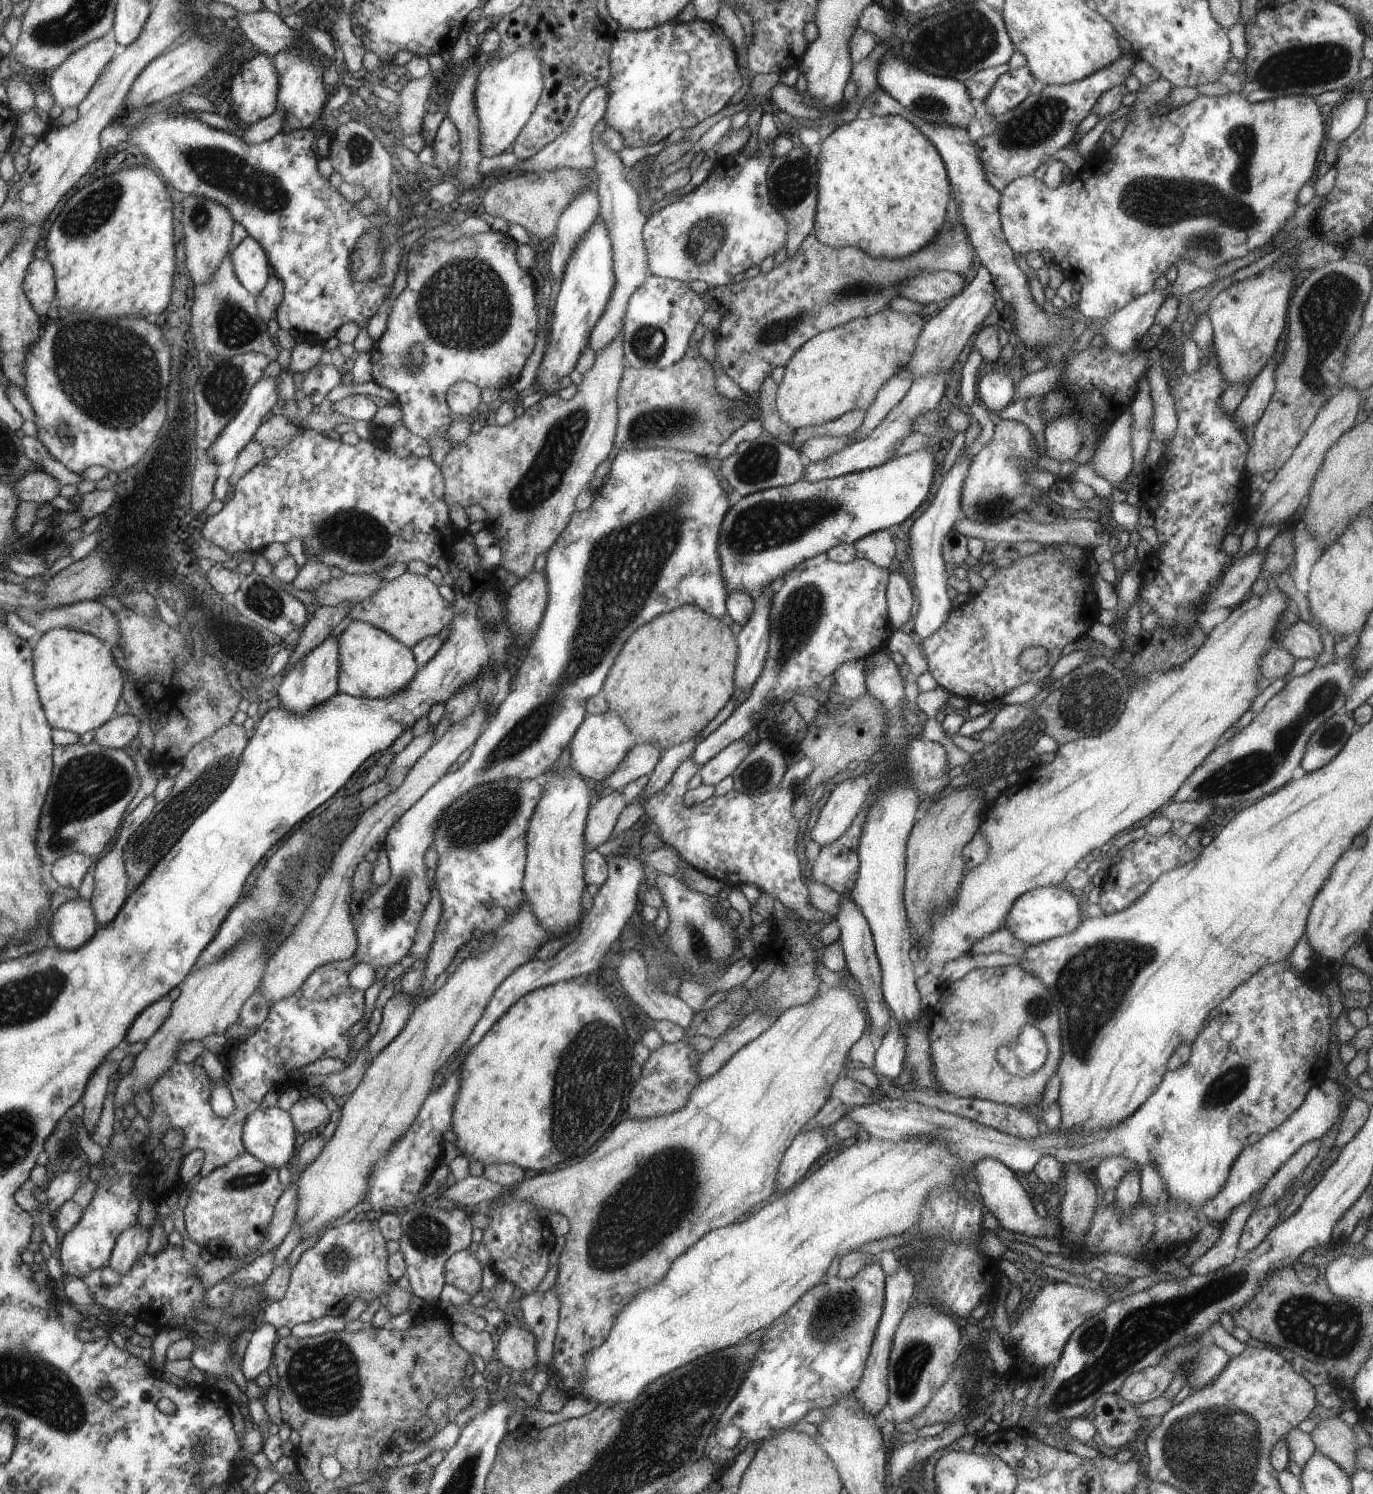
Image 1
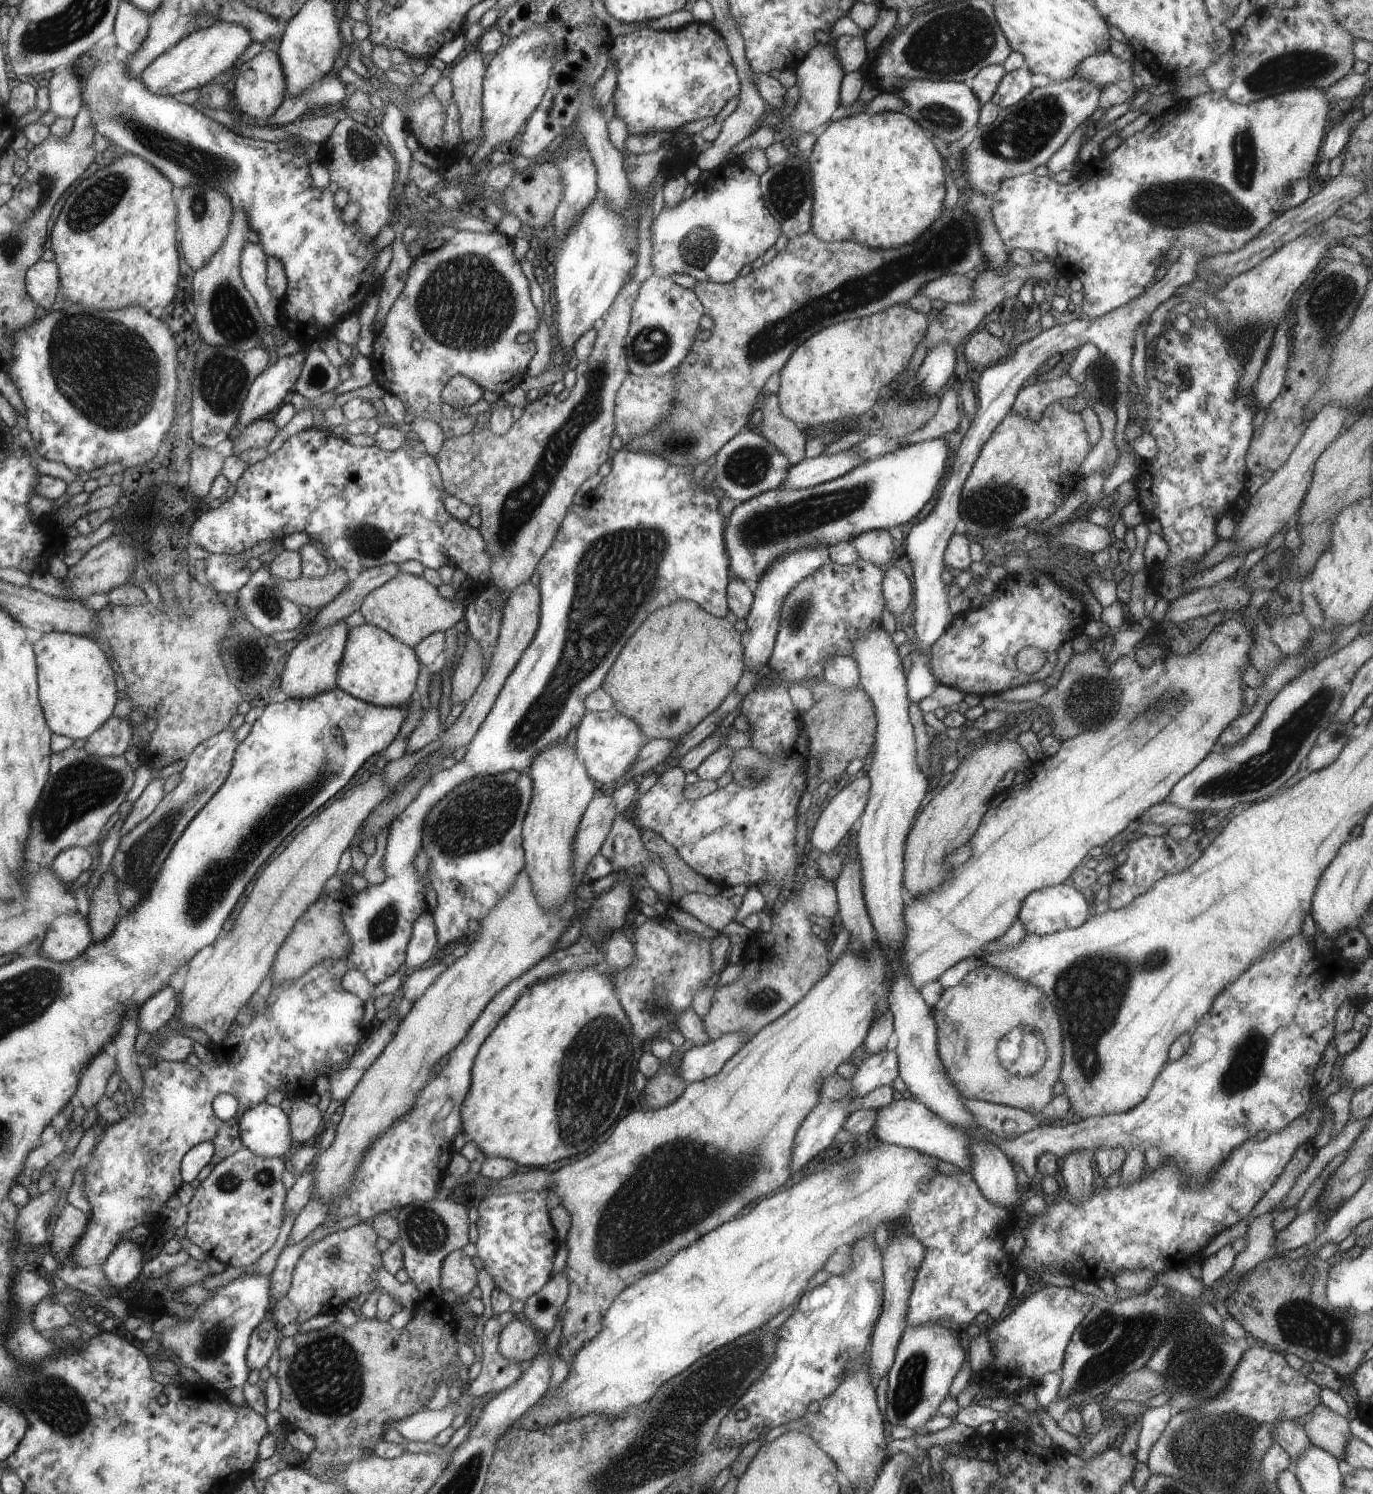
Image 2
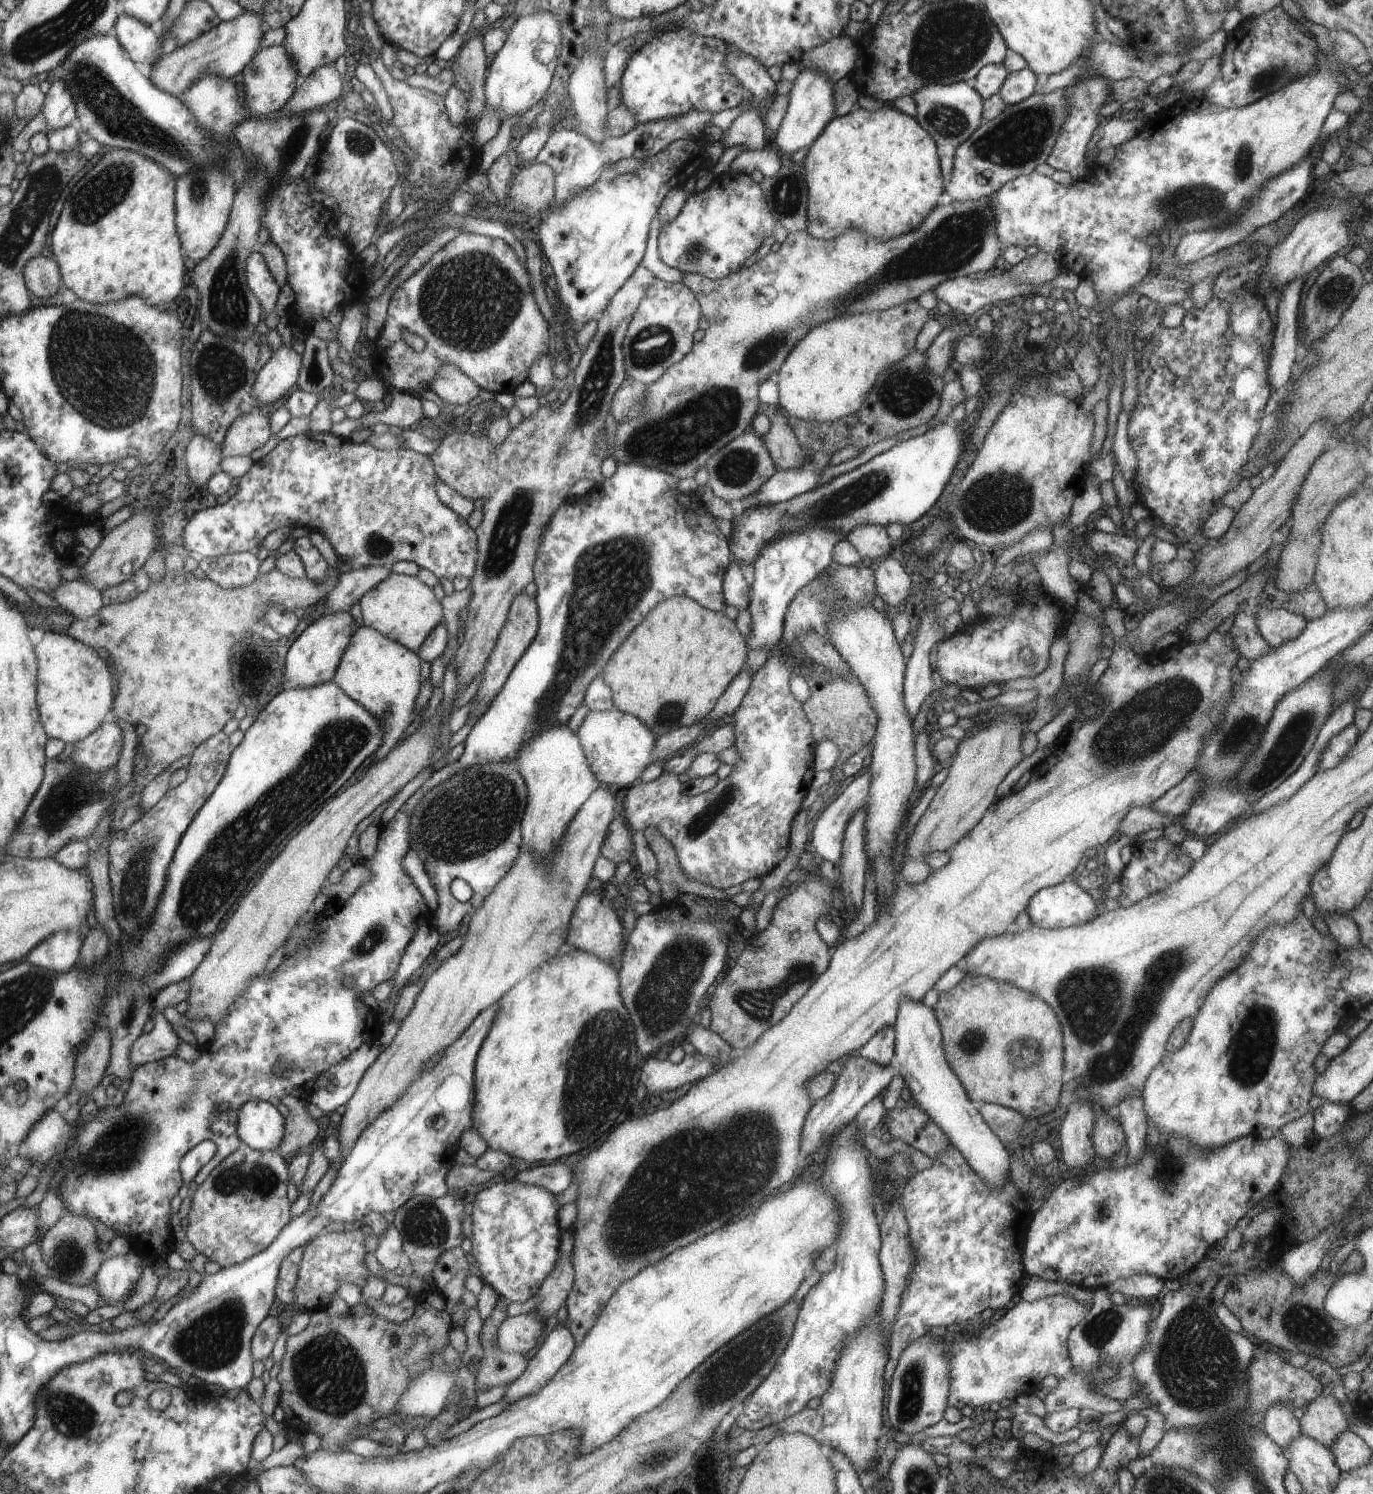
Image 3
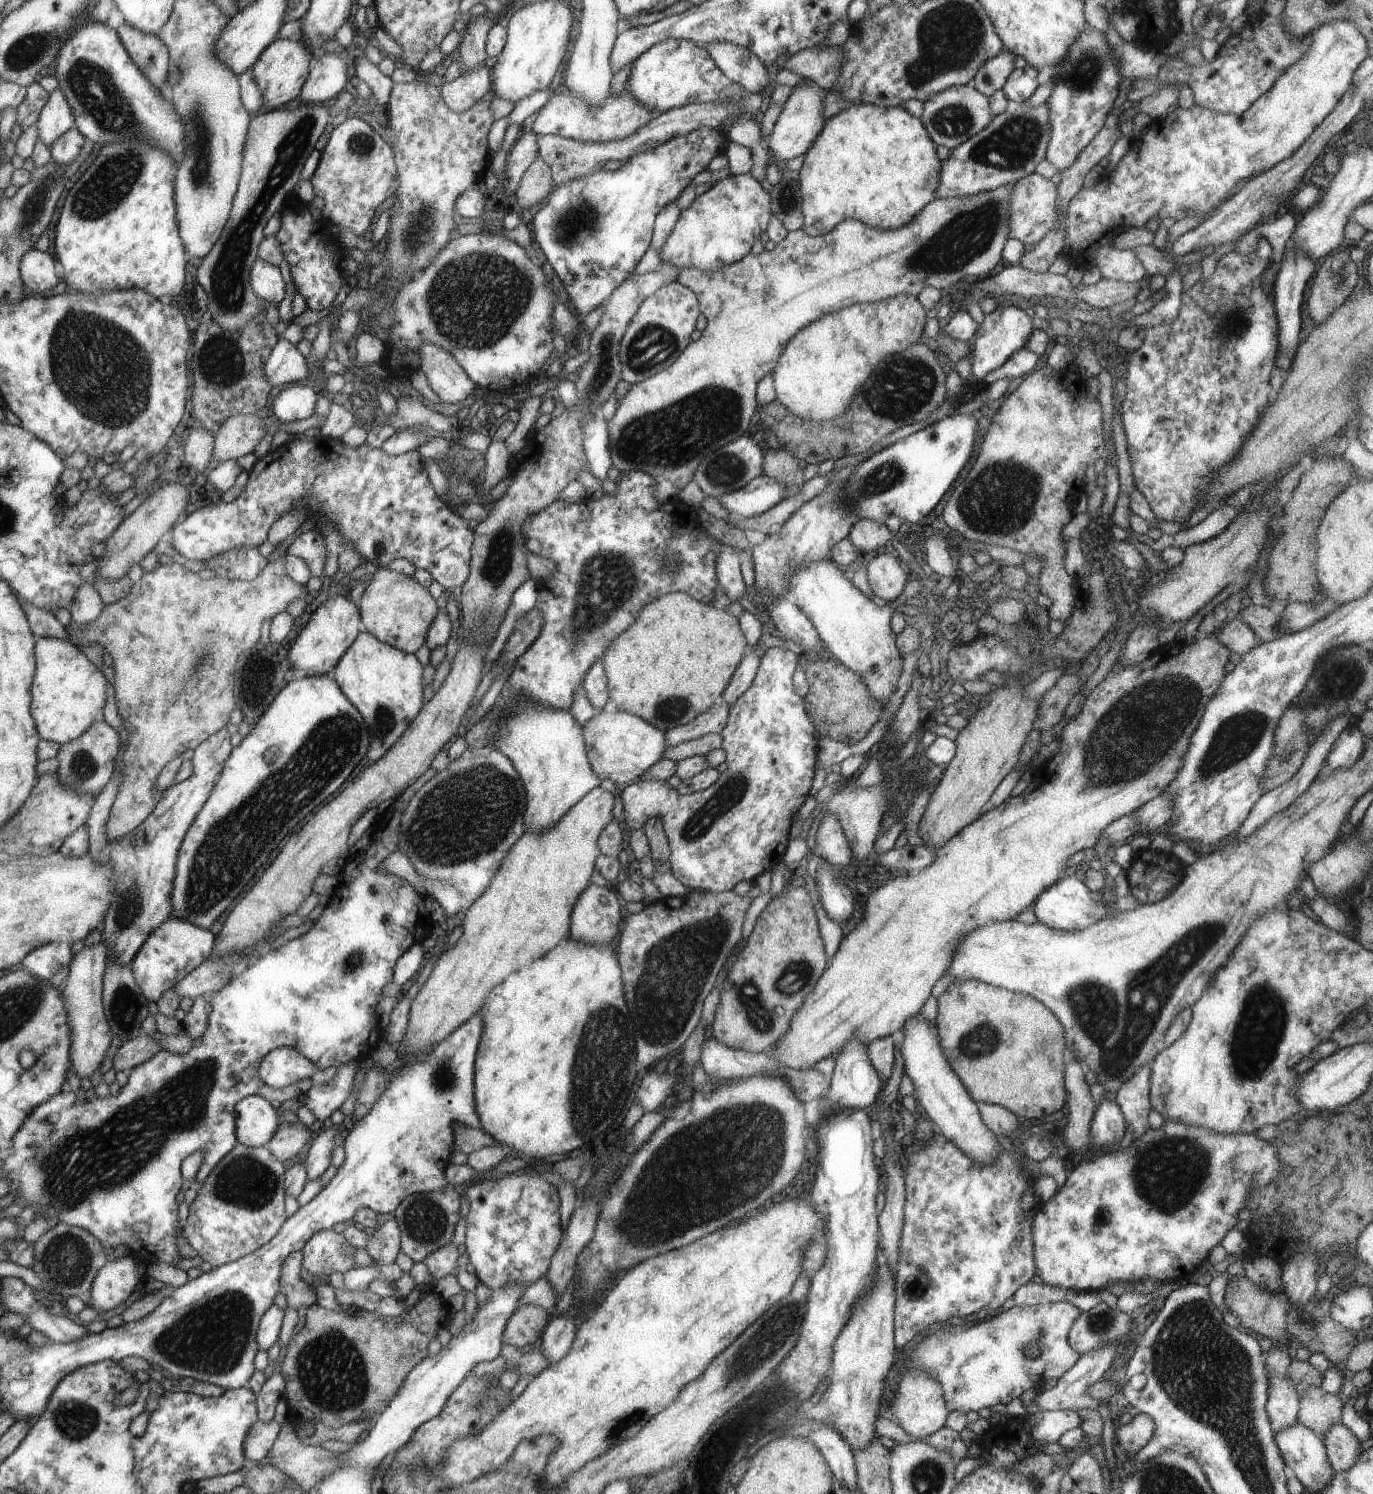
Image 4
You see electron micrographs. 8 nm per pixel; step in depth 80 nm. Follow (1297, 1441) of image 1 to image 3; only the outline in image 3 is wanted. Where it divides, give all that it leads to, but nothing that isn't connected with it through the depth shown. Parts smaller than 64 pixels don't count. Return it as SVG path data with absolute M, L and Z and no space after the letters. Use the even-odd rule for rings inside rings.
M1277 1402L1266 1411L1262 1424L1263 1432L1286 1452L1290 1443L1301 1433L1300 1421L1294 1412L1291 1407Z

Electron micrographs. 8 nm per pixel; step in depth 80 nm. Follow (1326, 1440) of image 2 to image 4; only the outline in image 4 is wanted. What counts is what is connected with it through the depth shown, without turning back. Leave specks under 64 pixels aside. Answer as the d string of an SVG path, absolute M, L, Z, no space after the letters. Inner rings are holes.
M1310 1387L1299 1394L1297 1422L1324 1436L1330 1427L1342 1422L1343 1403L1337 1394L1327 1393L1322 1387Z

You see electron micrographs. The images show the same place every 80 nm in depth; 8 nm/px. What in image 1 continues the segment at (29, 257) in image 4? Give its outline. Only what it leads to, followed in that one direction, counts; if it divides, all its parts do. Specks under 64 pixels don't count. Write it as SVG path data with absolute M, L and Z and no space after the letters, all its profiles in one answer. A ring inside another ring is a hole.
M35 259L24 278L24 293L38 317L48 316L57 292L57 272L46 260Z

